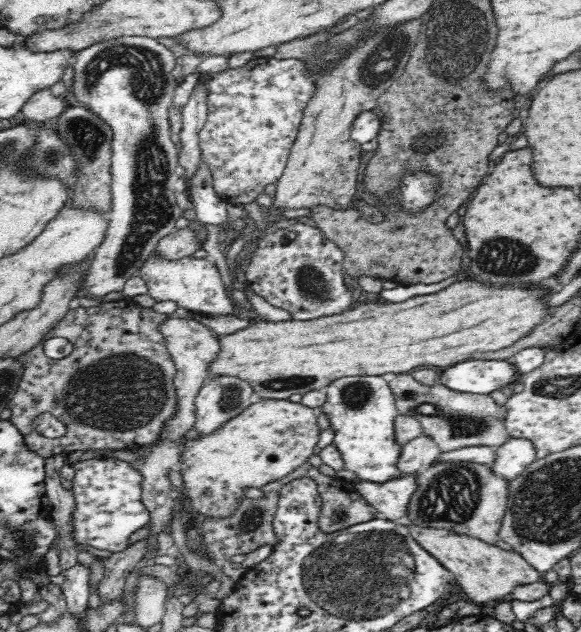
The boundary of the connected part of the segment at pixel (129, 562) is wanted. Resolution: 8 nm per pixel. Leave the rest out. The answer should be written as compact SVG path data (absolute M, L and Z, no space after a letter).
M139 540L124 551L112 553L104 561L105 572L98 585L102 602L107 602L123 594L124 578L144 559L144 555L149 551L150 540Z

